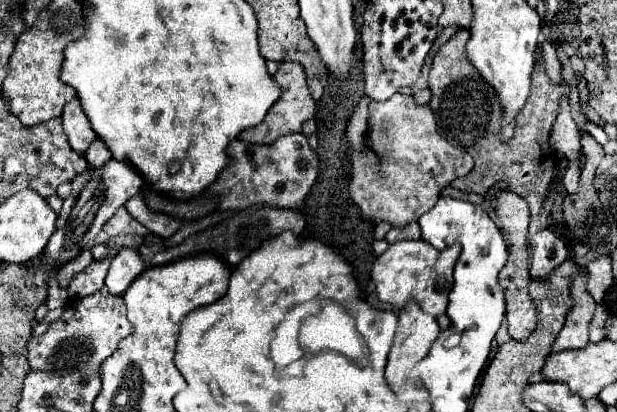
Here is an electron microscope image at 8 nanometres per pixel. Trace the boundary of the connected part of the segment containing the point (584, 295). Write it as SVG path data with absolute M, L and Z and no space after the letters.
M584 271L584 275L580 273L572 279L570 293L572 293L572 299L576 303L570 309L566 323L552 345L552 353L564 351L564 349L580 349L580 347L586 347L590 343L588 341L588 325L594 317L596 303L592 299L592 295L588 295L588 291L586 291L586 279L588 279L586 271Z

